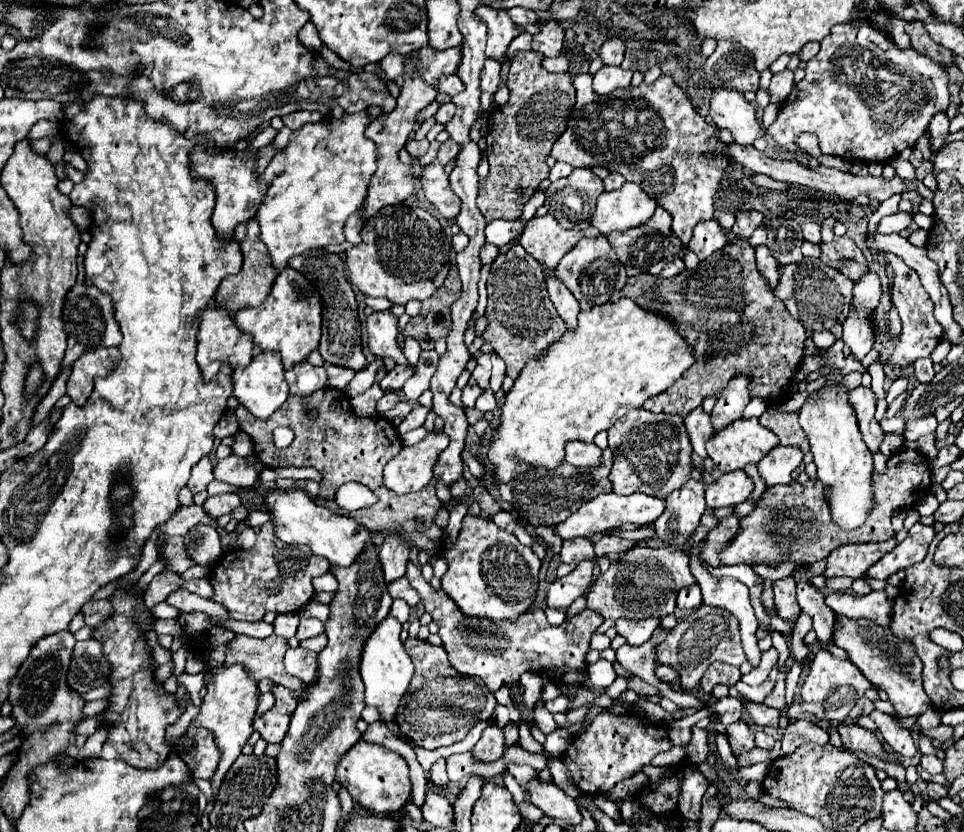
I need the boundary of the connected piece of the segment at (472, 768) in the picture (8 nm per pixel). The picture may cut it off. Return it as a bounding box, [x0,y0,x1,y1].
[446,753,508,781]

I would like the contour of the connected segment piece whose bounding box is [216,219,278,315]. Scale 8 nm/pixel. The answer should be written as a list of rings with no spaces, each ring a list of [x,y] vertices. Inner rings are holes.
[[[256,219],[240,223],[236,227],[236,231],[234,231],[234,239],[240,243],[240,249],[242,249],[242,255],[244,255],[244,267],[240,269],[238,275],[230,275],[230,277],[222,279],[222,283],[220,283],[218,291],[216,291],[216,303],[218,305],[226,305],[232,315],[238,309],[260,305],[266,299],[266,295],[270,291],[270,285],[274,283],[274,279],[278,275],[278,269],[272,265],[268,249],[258,239],[258,235],[260,235],[260,229],[258,229],[258,221]]]

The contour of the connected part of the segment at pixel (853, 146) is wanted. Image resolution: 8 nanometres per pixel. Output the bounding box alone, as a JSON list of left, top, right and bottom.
[768,21,948,163]

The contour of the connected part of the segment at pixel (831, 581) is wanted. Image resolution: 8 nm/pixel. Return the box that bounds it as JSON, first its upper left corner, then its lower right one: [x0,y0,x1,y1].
[826,576,853,591]

